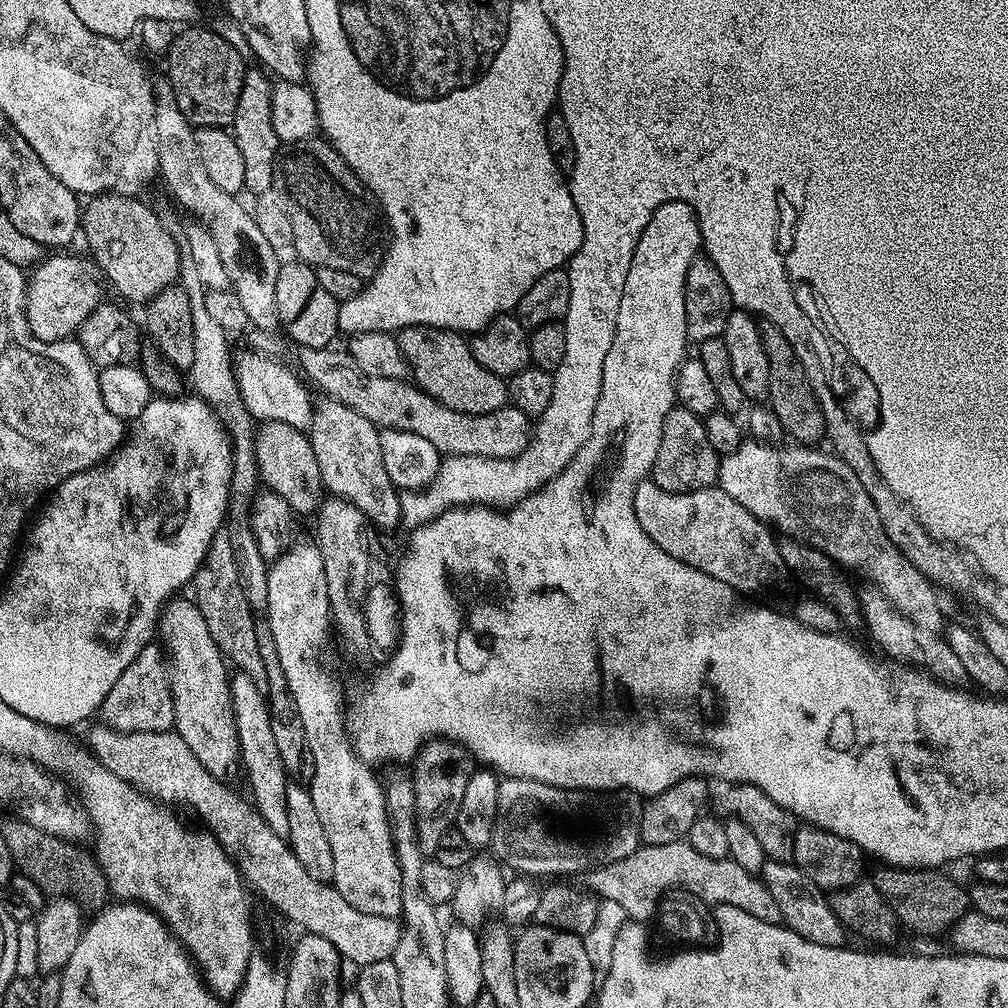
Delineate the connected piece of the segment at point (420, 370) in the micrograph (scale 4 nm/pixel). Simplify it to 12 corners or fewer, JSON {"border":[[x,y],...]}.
{"border":[[415,324],[395,339],[416,387],[462,414],[509,403],[461,333]]}

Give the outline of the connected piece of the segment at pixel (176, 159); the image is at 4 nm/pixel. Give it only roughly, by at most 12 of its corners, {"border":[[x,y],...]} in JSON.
{"border":[[167,78],[154,84],[159,179],[208,220],[256,330],[277,327],[281,257],[198,158]]}

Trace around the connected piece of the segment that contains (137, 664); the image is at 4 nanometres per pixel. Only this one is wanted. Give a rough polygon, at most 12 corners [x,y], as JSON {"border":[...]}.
{"border":[[147,644],[98,716],[116,732],[171,732],[166,653]]}

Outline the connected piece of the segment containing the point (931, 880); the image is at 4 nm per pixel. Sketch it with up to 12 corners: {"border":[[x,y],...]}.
{"border":[[877,867],[870,879],[901,925],[942,937],[970,910],[934,868]]}

